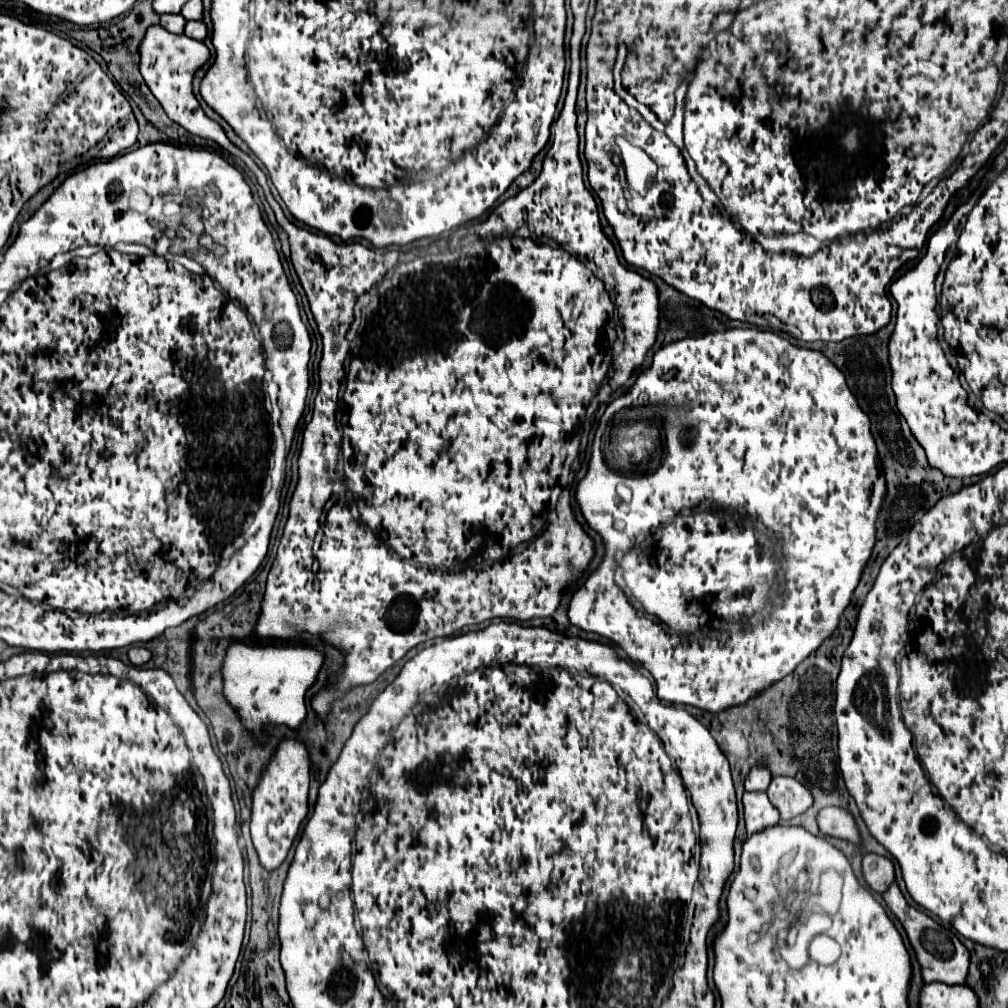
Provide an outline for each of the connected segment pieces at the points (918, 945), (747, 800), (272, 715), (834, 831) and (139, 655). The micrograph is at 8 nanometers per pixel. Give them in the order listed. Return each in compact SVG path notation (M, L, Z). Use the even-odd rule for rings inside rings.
M892 883L890 889L884 893L884 901L892 909L892 913L900 919L900 923L904 925L906 935L908 935L908 939L916 951L916 957L922 965L924 981L926 983L942 981L948 985L964 983L968 977L968 967L970 967L970 951L966 949L964 943L960 943L960 937L956 935L956 931L950 925L942 925L942 923L934 921L932 917L928 917L926 913L908 905L908 901L904 899L904 895L896 883Z
M744 793L742 797L744 803L744 819L746 819L746 831L748 835L768 827L768 825L778 825L780 817L778 817L778 809L774 809L774 805L770 803L768 795L762 793Z
M232 643L226 651L226 659L224 659L224 697L230 701L230 705L238 711L238 715L242 717L246 729L250 729L260 741L264 741L264 737L260 735L260 727L264 725L288 725L288 727L298 727L304 719L306 719L306 691L310 689L310 685L316 681L316 675L320 671L324 663L322 653L310 646L304 645L265 645L253 646L247 643Z
M824 807L818 813L818 827L824 835L846 839L854 845L862 845L862 837L858 831L858 825L854 821L854 815L848 809L840 807Z
M132 647L132 649L128 651L128 657L130 657L132 665L144 665L144 663L150 661L152 653L150 653L146 647Z

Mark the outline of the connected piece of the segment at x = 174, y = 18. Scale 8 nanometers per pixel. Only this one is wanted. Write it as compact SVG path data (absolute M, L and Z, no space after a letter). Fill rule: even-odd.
M162 15L160 17L160 25L164 29L168 29L170 33L182 35L184 33L184 25L186 25L186 19L182 15Z

